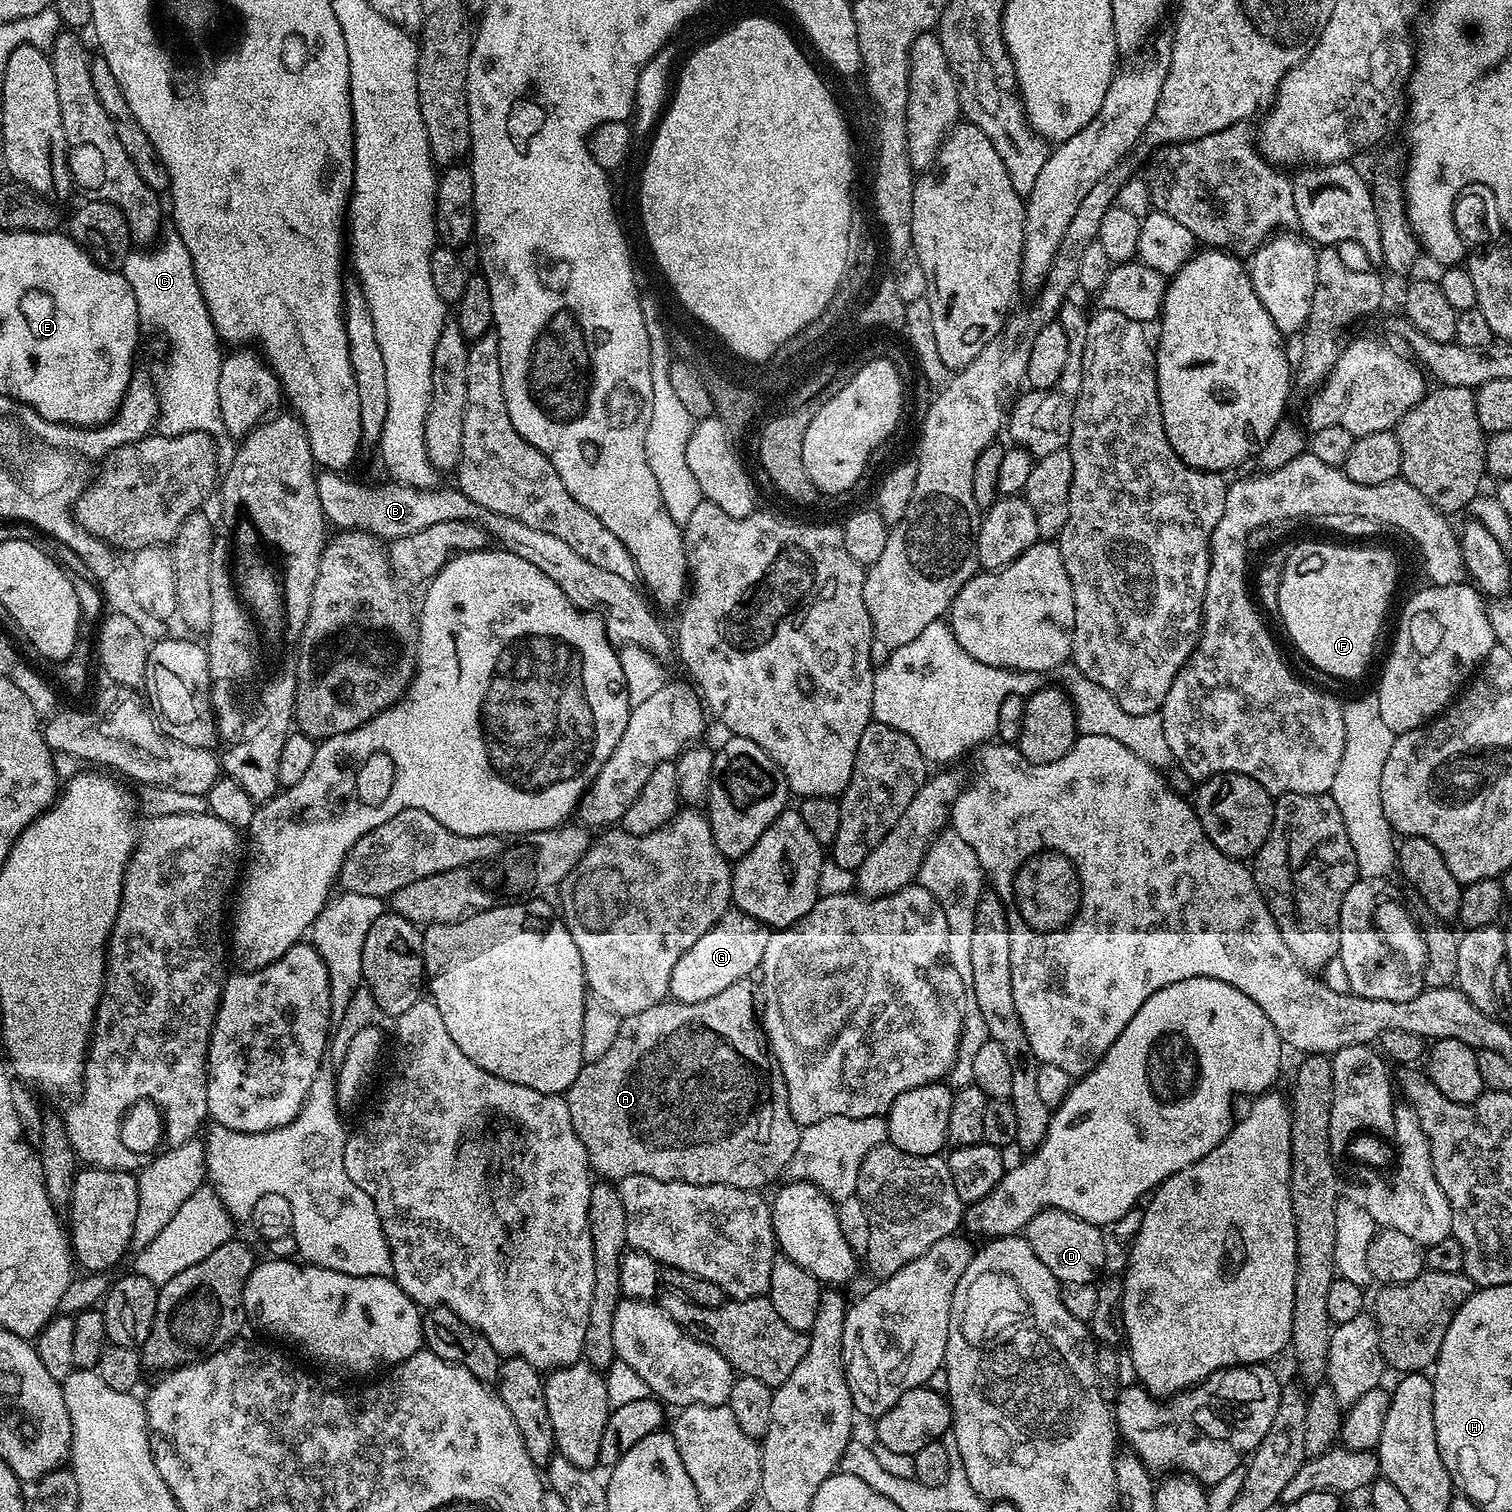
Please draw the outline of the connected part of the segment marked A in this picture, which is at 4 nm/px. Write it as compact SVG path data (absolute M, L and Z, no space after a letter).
M751 979L734 982L734 986L726 986L722 994L714 994L714 998L706 998L706 1002L679 1004L678 1001L669 999L667 1002L650 1006L650 1010L642 1010L642 1014L625 1016L618 1026L618 1038L614 1038L610 1050L606 1050L606 1054L602 1054L598 1062L585 1063L578 1078L574 1078L574 1082L569 1086L566 1099L570 1122L574 1122L574 1130L597 1177L608 1182L618 1182L622 1178L630 1178L630 1174L646 1174L650 1178L677 1180L687 1184L725 1184L735 1188L764 1190L771 1180L787 1173L790 1158L794 1158L794 1150L798 1150L802 1126L796 1121L794 1114L790 1114L788 1087L768 1047L762 1020L758 1015L758 988L752 983Z

